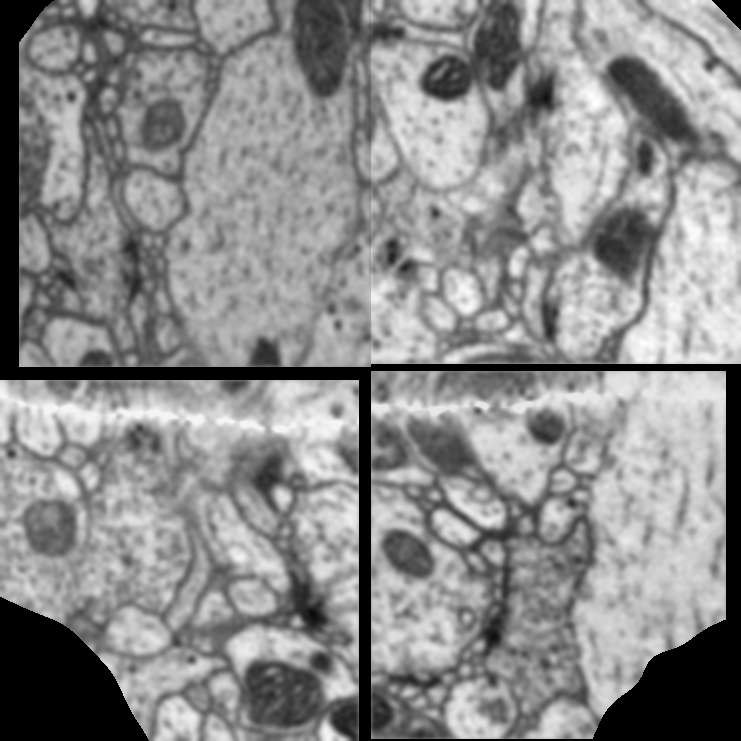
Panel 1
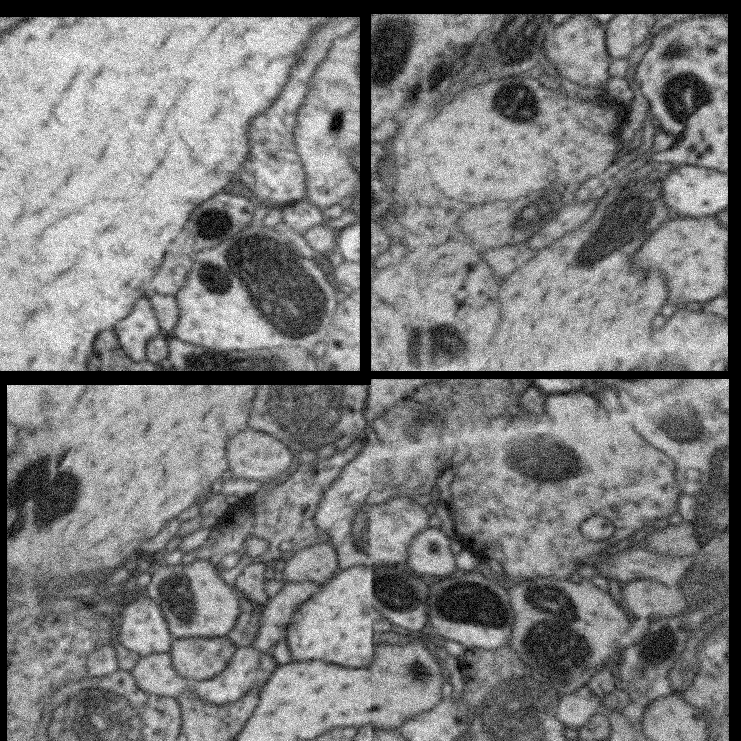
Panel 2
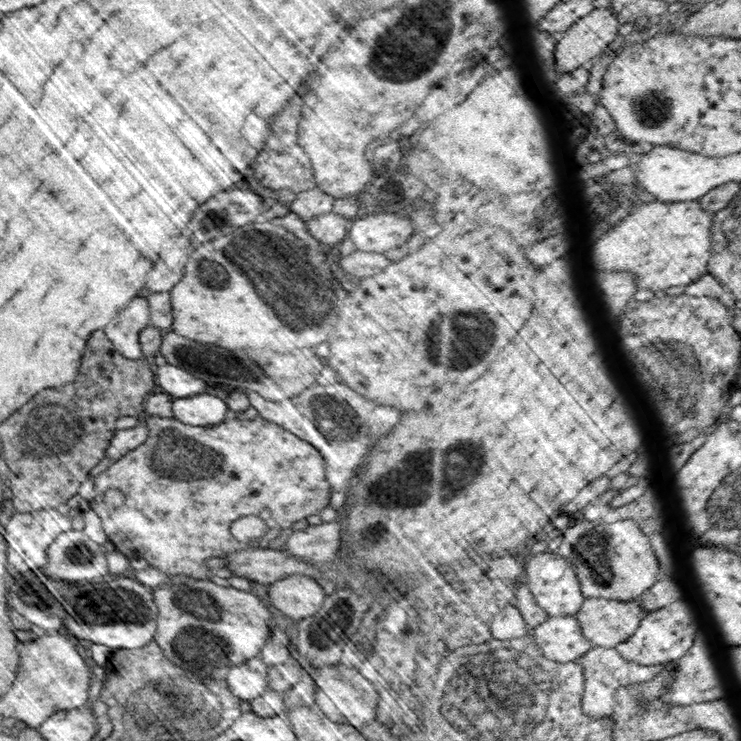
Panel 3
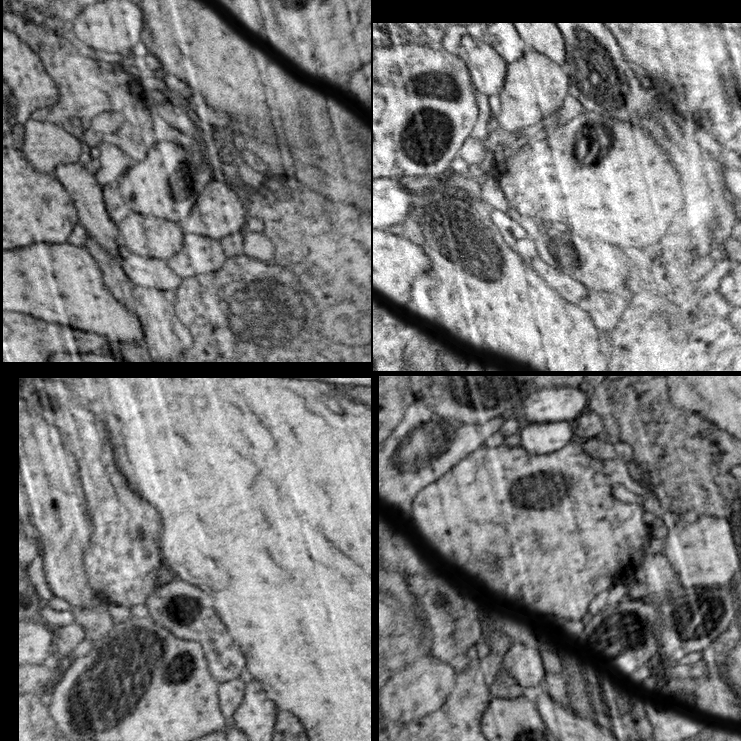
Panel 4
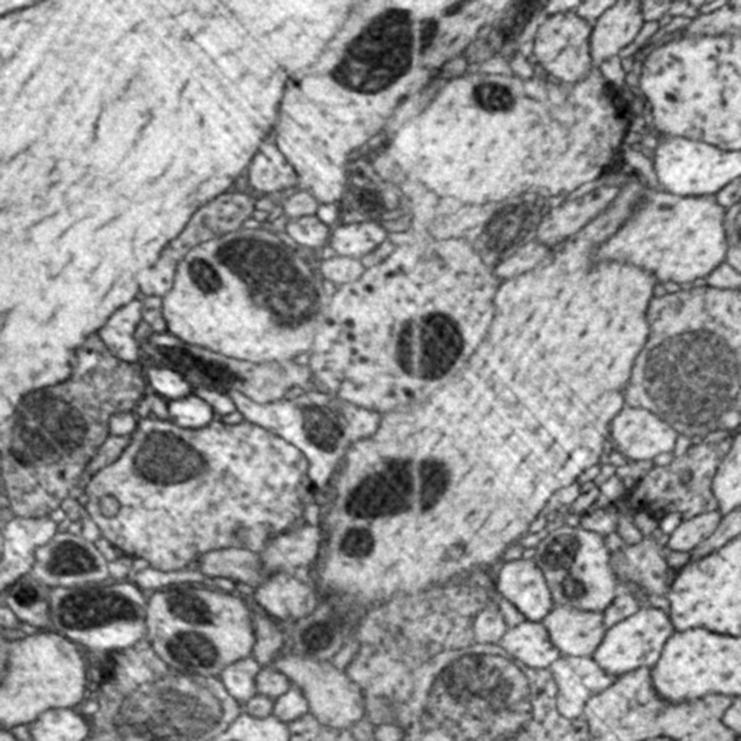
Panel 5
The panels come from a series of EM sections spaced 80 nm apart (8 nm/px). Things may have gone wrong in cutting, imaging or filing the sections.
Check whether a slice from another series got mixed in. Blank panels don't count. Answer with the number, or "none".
none

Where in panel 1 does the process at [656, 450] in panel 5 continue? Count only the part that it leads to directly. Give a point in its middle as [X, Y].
[155, 203]

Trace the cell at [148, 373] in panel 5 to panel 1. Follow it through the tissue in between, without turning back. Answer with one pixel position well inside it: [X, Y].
[478, 504]

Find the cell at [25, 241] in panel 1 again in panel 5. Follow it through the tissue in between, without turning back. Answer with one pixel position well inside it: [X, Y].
[691, 533]

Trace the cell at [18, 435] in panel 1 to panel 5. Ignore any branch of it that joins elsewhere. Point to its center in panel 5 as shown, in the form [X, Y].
[529, 642]

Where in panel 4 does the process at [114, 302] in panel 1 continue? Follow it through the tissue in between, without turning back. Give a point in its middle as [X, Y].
[85, 88]

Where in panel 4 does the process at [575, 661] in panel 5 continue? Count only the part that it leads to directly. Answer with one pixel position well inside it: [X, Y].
[163, 337]

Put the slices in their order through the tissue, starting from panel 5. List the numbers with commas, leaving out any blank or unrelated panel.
5, 3, 2, 4, 1

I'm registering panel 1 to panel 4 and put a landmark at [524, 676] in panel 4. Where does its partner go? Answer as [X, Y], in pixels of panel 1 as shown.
[219, 700]

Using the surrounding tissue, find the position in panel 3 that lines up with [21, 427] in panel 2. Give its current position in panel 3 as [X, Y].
[405, 417]

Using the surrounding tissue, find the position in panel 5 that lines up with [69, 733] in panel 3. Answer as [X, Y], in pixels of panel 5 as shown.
[65, 734]

